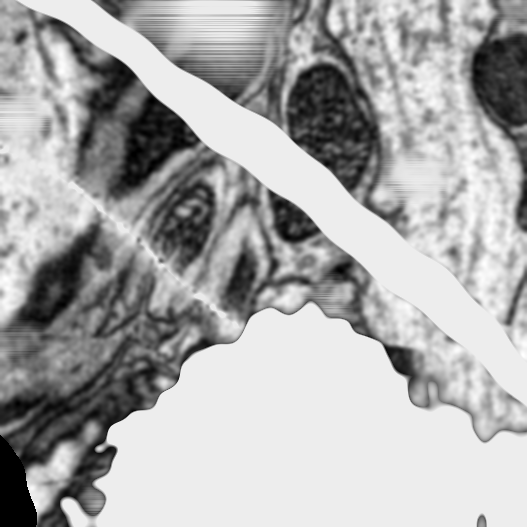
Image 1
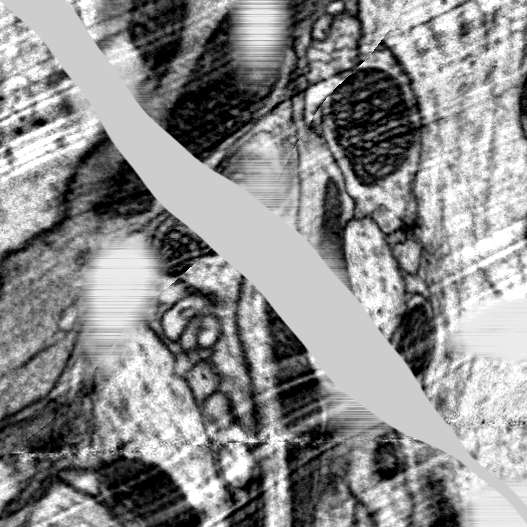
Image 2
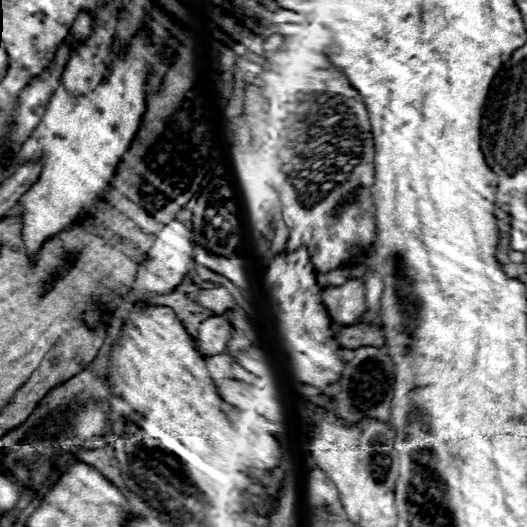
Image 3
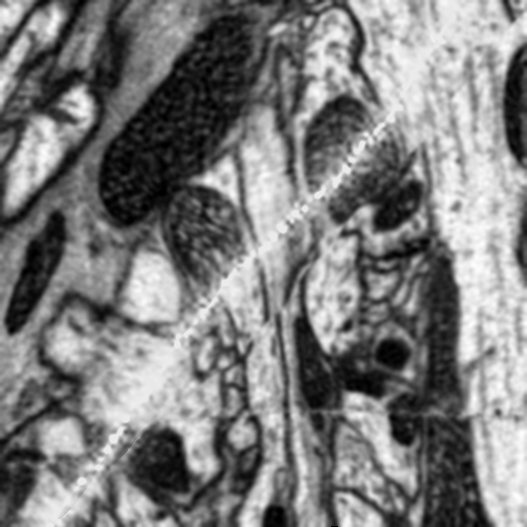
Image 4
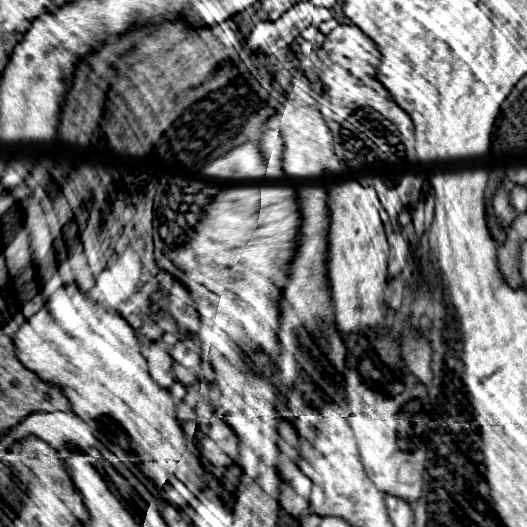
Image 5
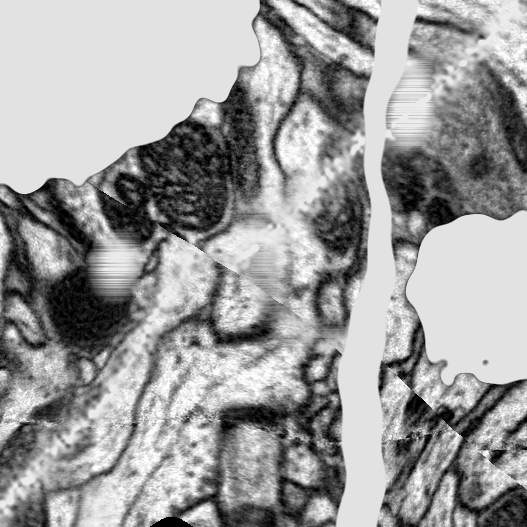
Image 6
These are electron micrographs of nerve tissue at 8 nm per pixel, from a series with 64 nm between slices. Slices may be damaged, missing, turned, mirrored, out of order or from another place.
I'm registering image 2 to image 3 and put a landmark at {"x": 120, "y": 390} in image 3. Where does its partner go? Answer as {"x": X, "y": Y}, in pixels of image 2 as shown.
{"x": 95, "y": 400}

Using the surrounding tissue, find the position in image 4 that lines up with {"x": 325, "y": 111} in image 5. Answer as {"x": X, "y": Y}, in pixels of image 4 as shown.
{"x": 298, "y": 111}

